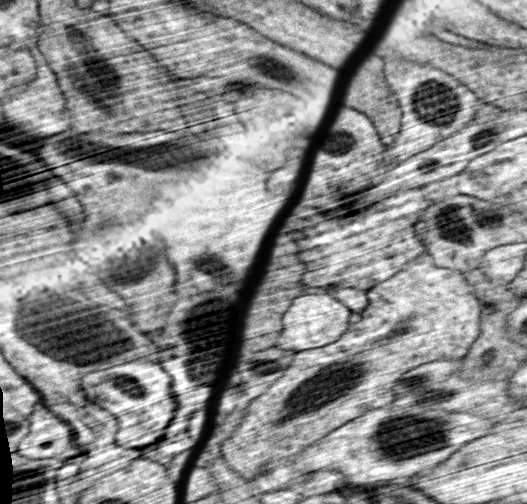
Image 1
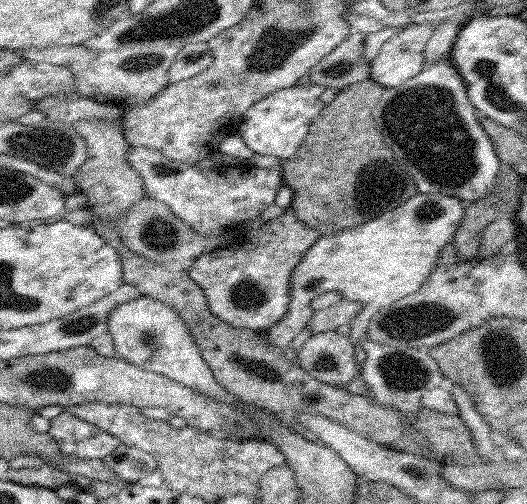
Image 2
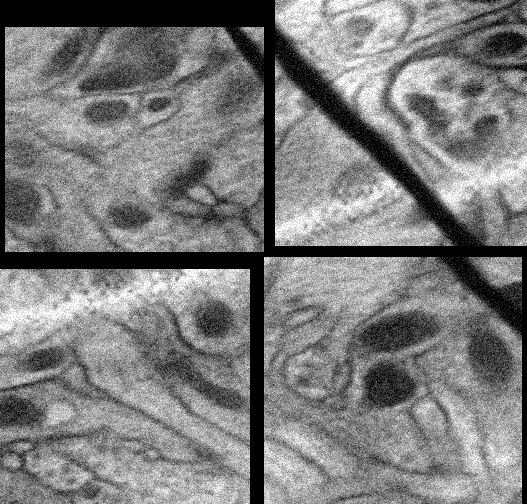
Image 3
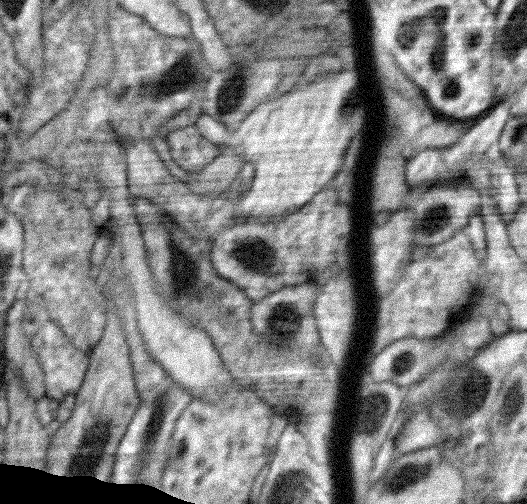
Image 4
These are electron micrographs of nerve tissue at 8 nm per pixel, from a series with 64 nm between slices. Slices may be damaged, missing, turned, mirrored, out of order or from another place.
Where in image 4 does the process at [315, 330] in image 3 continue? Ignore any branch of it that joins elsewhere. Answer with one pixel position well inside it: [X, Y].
[212, 180]

